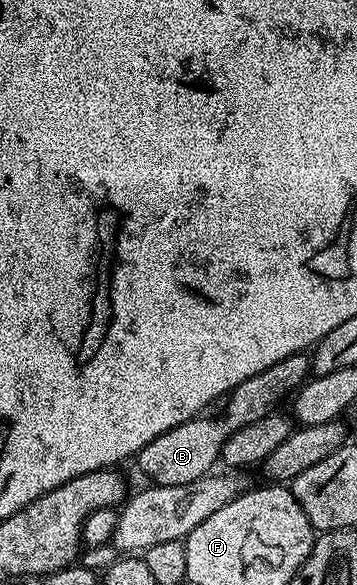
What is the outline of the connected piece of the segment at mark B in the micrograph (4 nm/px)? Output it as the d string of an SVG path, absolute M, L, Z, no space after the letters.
M300 353L285 357L285 361L277 361L277 365L269 365L249 381L241 381L241 385L234 387L229 393L231 404L224 415L215 415L210 419L210 414L203 413L194 419L185 421L149 441L138 453L139 467L148 475L152 484L160 487L169 485L189 485L197 481L202 475L212 474L214 463L220 462L225 441L252 421L261 421L261 417L272 414L275 407L287 394L298 392L303 386L311 368L311 360L306 354Z

